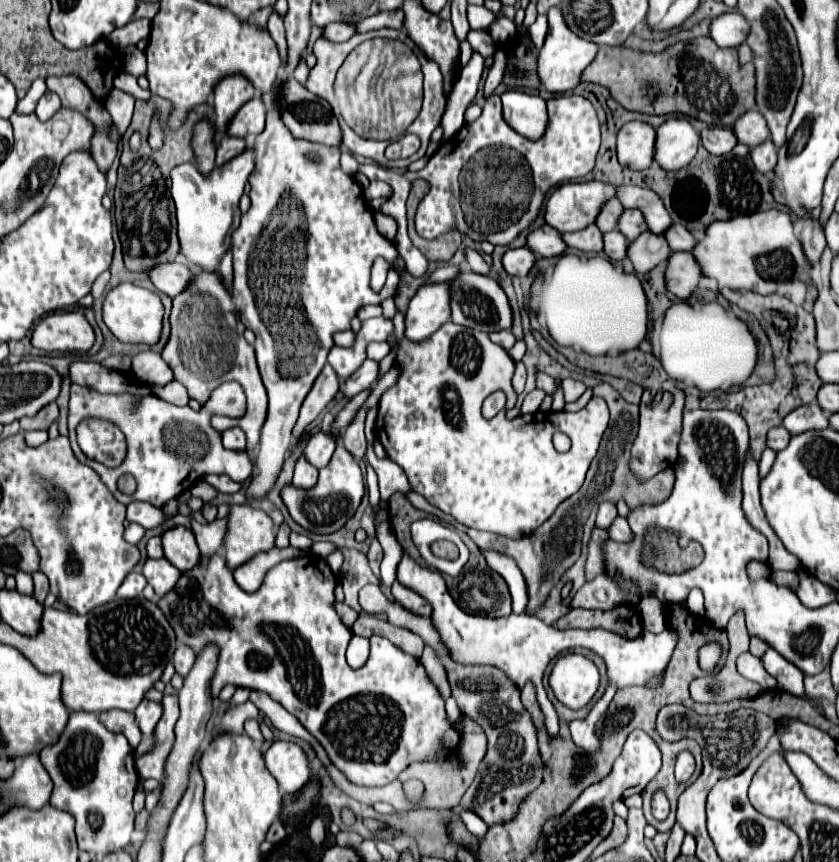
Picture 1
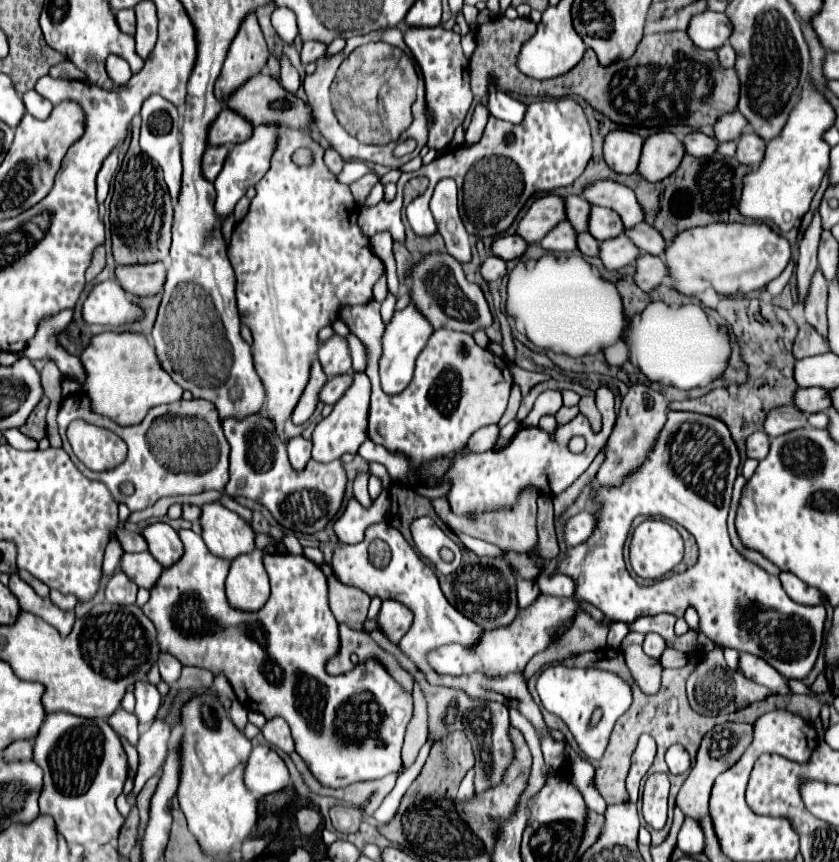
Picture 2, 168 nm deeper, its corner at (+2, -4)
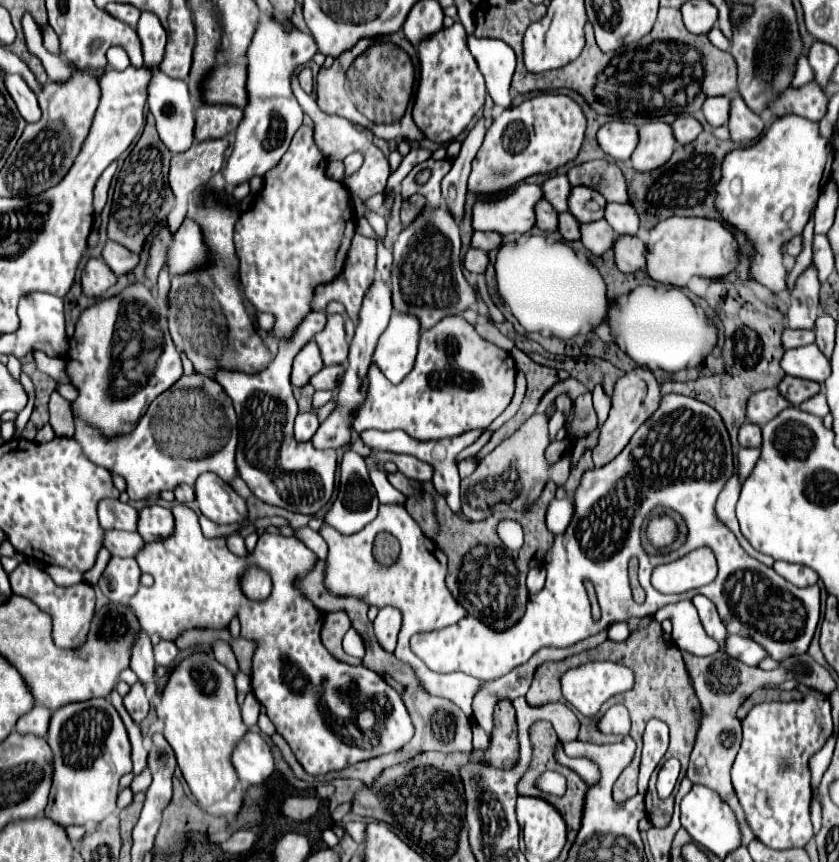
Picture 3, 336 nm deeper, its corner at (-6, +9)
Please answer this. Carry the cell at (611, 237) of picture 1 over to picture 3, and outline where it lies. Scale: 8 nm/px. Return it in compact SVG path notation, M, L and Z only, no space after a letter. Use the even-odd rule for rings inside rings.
M560 213L560 229L558 233L566 241L580 240L580 231L578 231L578 221L570 213Z

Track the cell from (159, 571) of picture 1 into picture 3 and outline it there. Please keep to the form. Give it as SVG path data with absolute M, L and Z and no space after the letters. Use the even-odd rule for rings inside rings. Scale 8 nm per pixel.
M104 531L104 549L110 551L110 555L118 555L118 557L136 557L136 553L144 547L144 539L138 533L124 533L124 531Z

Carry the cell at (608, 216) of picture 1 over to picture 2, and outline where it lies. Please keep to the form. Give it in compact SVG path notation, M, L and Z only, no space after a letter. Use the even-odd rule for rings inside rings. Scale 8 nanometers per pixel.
M572 194L566 196L566 214L568 214L568 222L572 226L576 226L578 232L588 232L588 210L592 210L592 204L582 198L582 194Z

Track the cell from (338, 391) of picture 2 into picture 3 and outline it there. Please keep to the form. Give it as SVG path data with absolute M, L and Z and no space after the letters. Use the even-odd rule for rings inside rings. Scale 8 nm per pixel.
M332 365L332 367L324 367L320 369L320 373L310 377L310 385L314 389L328 389L334 391L336 389L336 381L338 377L344 375L344 367L342 365Z

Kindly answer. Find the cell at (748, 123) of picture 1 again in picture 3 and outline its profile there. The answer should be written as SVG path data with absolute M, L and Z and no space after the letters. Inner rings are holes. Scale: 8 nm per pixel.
M708 97L708 101L704 101L702 105L702 113L712 127L726 125L728 111L730 111L728 97Z

